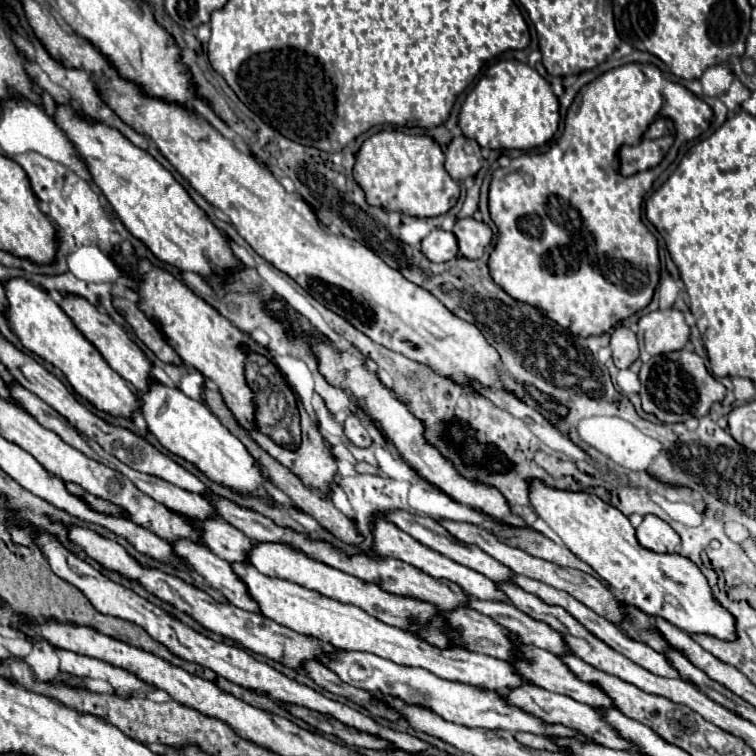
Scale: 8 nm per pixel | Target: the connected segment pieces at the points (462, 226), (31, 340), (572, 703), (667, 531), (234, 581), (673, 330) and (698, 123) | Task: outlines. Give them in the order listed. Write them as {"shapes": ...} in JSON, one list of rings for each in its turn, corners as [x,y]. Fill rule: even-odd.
{"shapes":[[[[459,218],[453,226],[453,234],[457,236],[459,252],[465,258],[481,258],[493,238],[493,230],[475,218]]],[[[9,278],[7,282],[3,282],[3,286],[5,286],[5,298],[7,298],[5,318],[13,334],[21,340],[21,344],[29,352],[37,354],[45,362],[63,370],[65,378],[75,388],[75,392],[81,394],[99,410],[109,412],[113,416],[129,418],[131,412],[139,408],[139,400],[127,388],[125,380],[103,360],[97,348],[87,342],[87,338],[75,328],[71,318],[59,308],[57,302],[53,302],[47,296],[43,288],[33,286],[25,278]]],[[[521,684],[517,688],[511,688],[511,690],[507,690],[503,694],[503,698],[505,698],[505,702],[509,706],[515,706],[515,708],[527,712],[527,714],[533,714],[533,716],[537,716],[537,718],[541,718],[541,720],[545,720],[549,724],[563,724],[563,726],[583,734],[585,738],[589,738],[589,740],[593,740],[597,744],[603,744],[603,746],[615,748],[615,750],[637,752],[635,746],[631,746],[631,742],[619,738],[619,734],[615,734],[615,730],[611,730],[611,726],[607,726],[591,706],[581,704],[581,702],[577,702],[573,698],[567,698],[563,694],[555,694],[555,692],[543,690],[541,686],[535,686],[535,684]]],[[[647,514],[637,528],[637,540],[641,546],[653,552],[675,552],[681,544],[679,534],[661,518]]],[[[187,540],[175,542],[173,548],[175,548],[175,554],[179,554],[179,558],[187,558],[187,562],[191,562],[191,570],[201,574],[213,588],[221,590],[233,606],[247,610],[247,612],[261,614],[261,608],[251,598],[245,580],[233,572],[227,560],[211,554],[209,548],[203,548]]],[[[677,308],[657,310],[639,318],[637,337],[639,358],[647,362],[657,354],[681,350],[689,340],[689,326]]],[[[632,62],[609,70],[579,90],[567,110],[565,130],[549,150],[542,154],[525,152],[519,157],[519,170],[509,172],[505,178],[493,176],[489,184],[489,212],[499,230],[495,250],[489,258],[491,276],[515,300],[535,306],[573,334],[603,334],[623,318],[629,318],[633,312],[645,308],[653,298],[655,286],[659,282],[659,254],[657,238],[641,222],[641,202],[653,184],[649,180],[655,180],[657,176],[633,174],[625,178],[615,172],[617,169],[613,167],[613,162],[618,156],[617,150],[623,144],[639,142],[641,134],[657,114],[673,120],[677,128],[677,146],[699,138],[709,128],[713,118],[713,110],[701,98],[697,98],[687,88],[673,84],[655,65]],[[597,164],[601,164],[599,170],[595,170]],[[583,168],[589,168],[587,174],[583,174]],[[563,176],[579,178],[575,178],[571,186],[563,186]],[[601,180],[609,180],[611,184],[607,184],[605,188]],[[601,260],[621,262],[629,266],[599,266]]]]}

